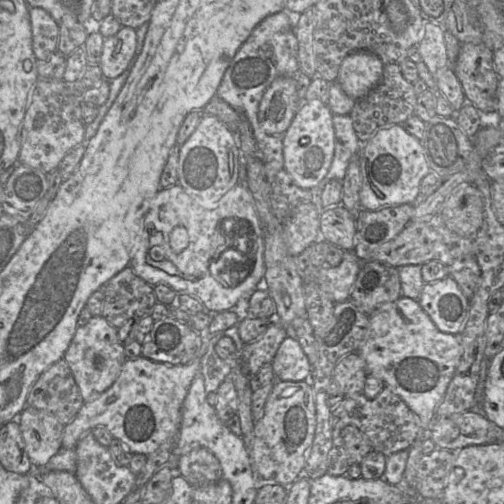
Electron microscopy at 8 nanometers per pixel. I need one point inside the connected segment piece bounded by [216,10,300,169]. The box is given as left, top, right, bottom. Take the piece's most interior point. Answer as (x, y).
(265, 55)

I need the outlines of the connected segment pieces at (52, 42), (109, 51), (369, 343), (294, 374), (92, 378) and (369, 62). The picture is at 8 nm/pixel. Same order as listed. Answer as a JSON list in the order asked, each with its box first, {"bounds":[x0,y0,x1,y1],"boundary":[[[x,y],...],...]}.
[{"bounds":[29,7,59,62],"boundary":[[[29,7],[32,49],[38,62],[44,62],[57,51],[59,25],[44,9]]]},{"bounds":[99,26,136,80],"boundary":[[[122,26],[114,36],[104,38],[99,66],[105,79],[112,80],[127,69],[136,45],[136,29],[127,26]]]},{"bounds":[357,296,463,490],"boundary":[[[401,296],[396,301],[380,305],[369,315],[368,335],[357,352],[366,363],[367,375],[380,379],[385,386],[389,387],[408,405],[420,420],[421,432],[408,449],[409,456],[402,481],[404,488],[412,488],[414,490],[414,479],[417,473],[418,462],[423,455],[423,439],[428,437],[429,427],[436,416],[436,408],[443,400],[463,354],[459,336],[441,332],[421,308],[417,300]]]},{"bounds":[271,336,311,381],"boundary":[[[287,336],[271,362],[276,380],[304,381],[309,379],[311,365],[294,336]]]},{"bounds":[64,316,127,402],"boundary":[[[92,316],[89,322],[76,329],[75,335],[64,354],[84,402],[88,402],[109,389],[120,374],[127,360],[124,344],[118,337],[117,329],[102,316]]]},{"bounds":[337,51,384,100],"boundary":[[[356,51],[342,61],[337,77],[343,91],[354,100],[363,98],[381,80],[384,64],[368,51]]]}]

